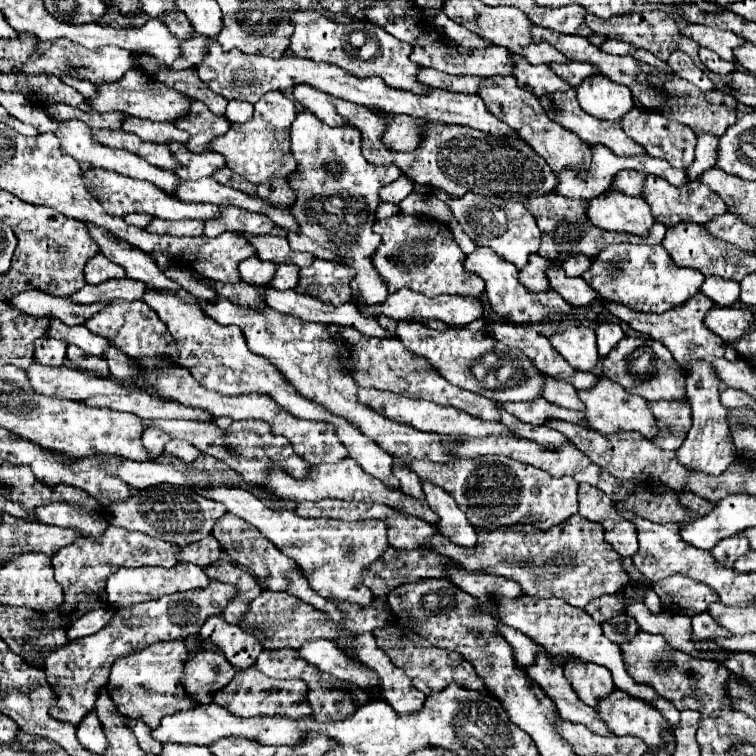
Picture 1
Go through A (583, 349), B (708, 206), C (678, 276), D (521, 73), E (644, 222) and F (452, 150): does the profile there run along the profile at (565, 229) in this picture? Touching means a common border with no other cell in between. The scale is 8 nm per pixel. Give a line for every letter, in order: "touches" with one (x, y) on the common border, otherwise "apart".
A: apart
B: touches (661, 223)
C: touches (626, 242)
D: apart
E: touches (612, 230)
F: touches (538, 196)

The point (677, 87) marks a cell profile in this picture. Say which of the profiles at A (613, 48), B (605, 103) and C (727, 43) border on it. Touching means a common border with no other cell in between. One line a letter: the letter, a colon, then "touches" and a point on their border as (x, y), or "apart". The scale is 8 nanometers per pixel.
A: touches (614, 54)
B: touches (620, 83)
C: apart

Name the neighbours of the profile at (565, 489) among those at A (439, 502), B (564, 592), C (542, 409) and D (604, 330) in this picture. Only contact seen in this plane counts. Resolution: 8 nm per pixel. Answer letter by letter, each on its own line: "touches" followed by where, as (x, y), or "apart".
A: touches (454, 499)
B: touches (506, 526)
C: apart
D: apart

